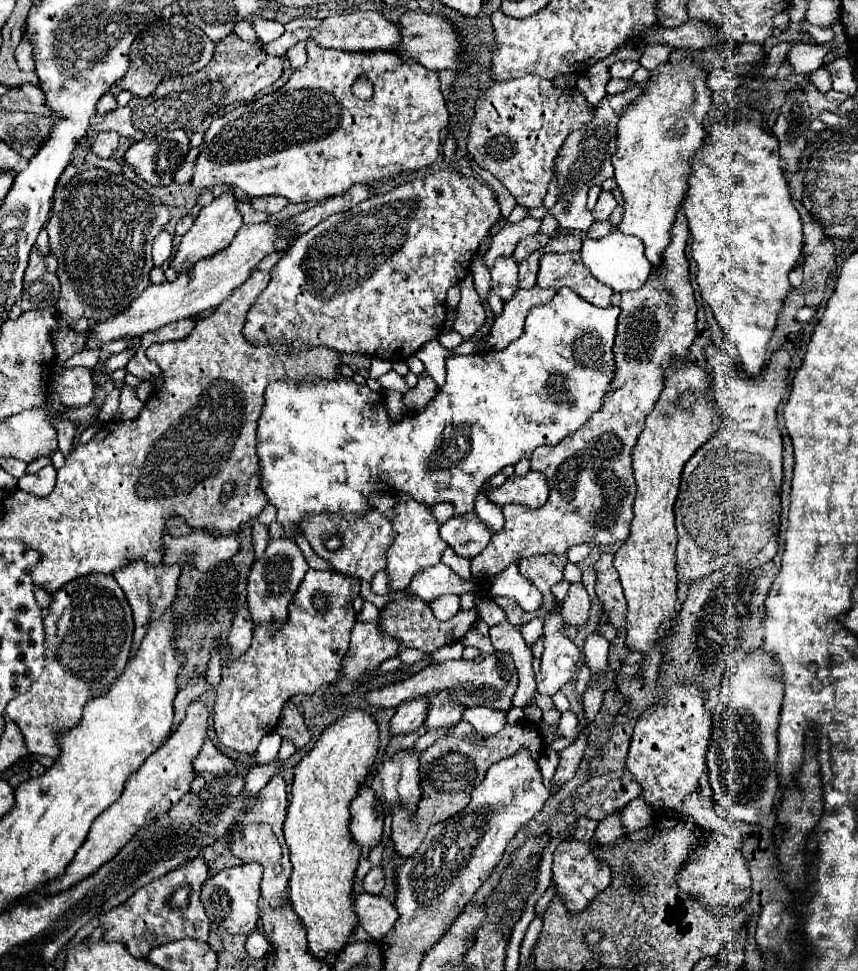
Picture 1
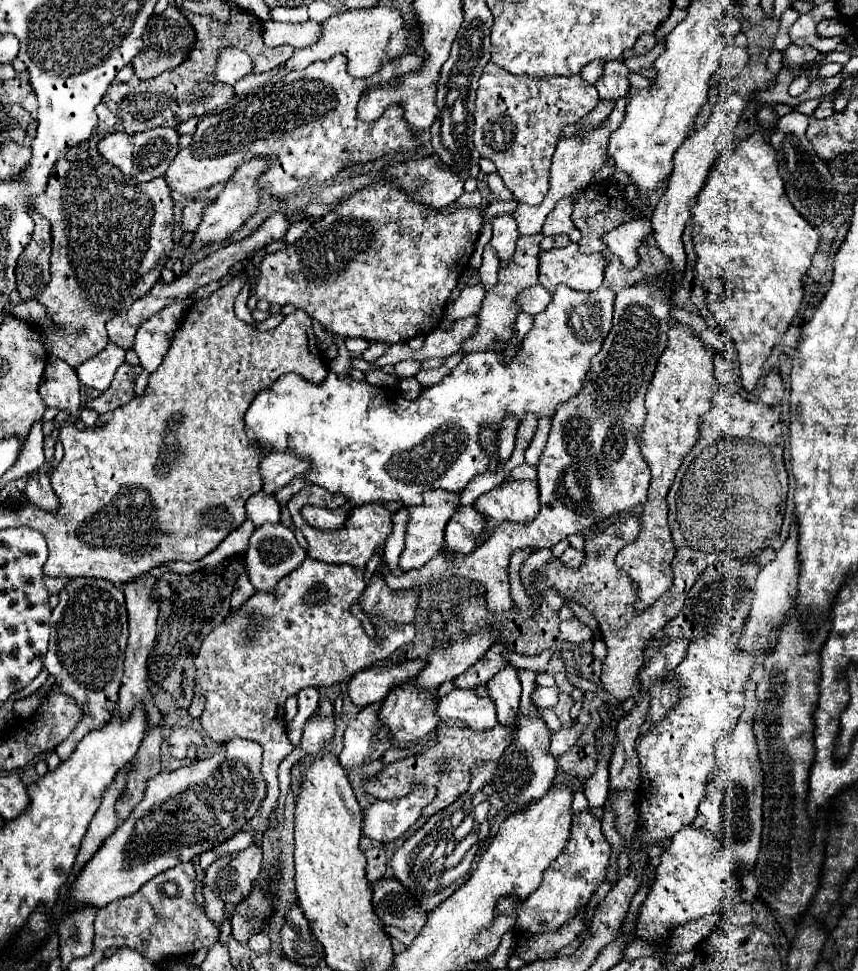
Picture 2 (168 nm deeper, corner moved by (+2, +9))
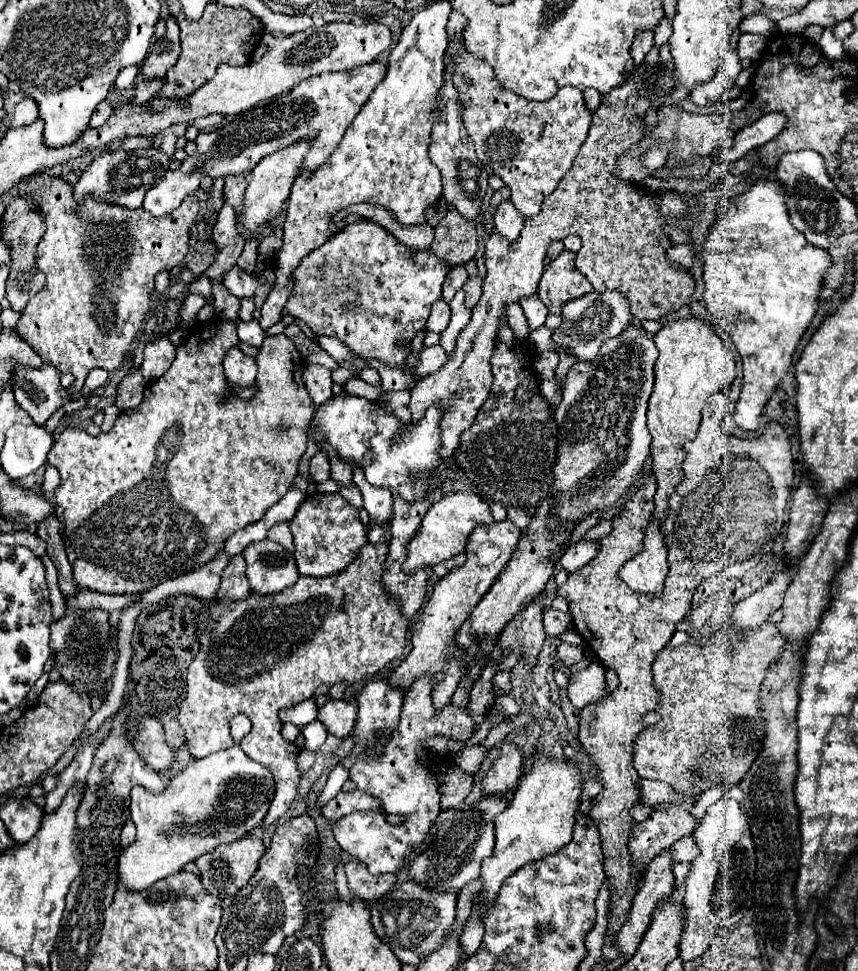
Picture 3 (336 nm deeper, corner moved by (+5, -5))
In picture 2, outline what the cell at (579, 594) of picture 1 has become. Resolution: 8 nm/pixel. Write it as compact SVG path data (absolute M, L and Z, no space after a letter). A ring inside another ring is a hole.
M578 619L562 621L558 631L560 631L560 639L564 639L568 643L574 643L574 645L582 645L584 641L592 639L592 631L586 625L582 625Z

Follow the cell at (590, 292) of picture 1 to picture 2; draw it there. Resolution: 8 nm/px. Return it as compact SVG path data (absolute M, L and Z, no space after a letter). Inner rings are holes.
M570 243L562 249L550 249L540 253L540 283L554 293L556 285L566 285L576 291L596 291L604 281L606 261L600 255L582 255L576 243Z

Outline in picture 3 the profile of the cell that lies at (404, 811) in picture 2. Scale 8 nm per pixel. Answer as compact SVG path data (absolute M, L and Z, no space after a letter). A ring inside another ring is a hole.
M427 675L425 681L413 683L409 693L405 695L401 721L397 731L393 733L393 739L385 747L375 747L373 751L369 751L369 759L359 761L351 767L351 779L357 783L357 789L379 797L383 803L383 811L351 813L333 825L333 835L343 851L357 857L369 867L371 875L397 873L403 865L403 859L421 845L425 833L431 829L441 811L435 781L437 767L421 767L417 763L419 755L423 755L423 739L445 735L457 741L465 741L473 735L473 721L465 713L465 709L447 705L441 713L435 713L431 703L433 679L441 679L441 675ZM387 815L401 815L405 817L405 821L399 825L391 825L387 823Z

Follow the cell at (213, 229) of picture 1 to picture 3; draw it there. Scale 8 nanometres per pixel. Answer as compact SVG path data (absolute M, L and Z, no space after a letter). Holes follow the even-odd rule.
M299 141L299 143L289 145L269 157L263 157L253 167L253 171L249 171L249 185L245 189L245 199L243 199L241 211L237 213L237 221L251 235L259 235L263 231L265 223L269 223L281 211L281 205L289 197L289 189L291 189L293 181L299 177L299 167L301 167L301 161L303 161L307 149L309 149L309 143Z

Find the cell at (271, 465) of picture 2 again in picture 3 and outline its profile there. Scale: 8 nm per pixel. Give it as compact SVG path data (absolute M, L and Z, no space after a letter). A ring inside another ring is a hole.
M319 451L313 459L311 459L311 477L315 483L323 483L329 479L329 459L323 451Z

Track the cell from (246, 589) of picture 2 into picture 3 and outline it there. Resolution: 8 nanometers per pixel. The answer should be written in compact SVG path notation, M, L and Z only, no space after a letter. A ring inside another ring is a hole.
M239 555L237 559L231 559L221 575L221 587L219 597L229 601L247 599L251 593L249 581L245 579L245 559Z

